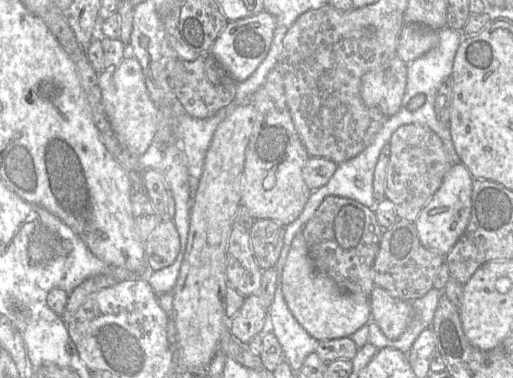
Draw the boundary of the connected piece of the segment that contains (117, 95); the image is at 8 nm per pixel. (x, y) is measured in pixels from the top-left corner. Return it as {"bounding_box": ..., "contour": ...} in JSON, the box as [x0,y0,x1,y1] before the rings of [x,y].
{"bounding_box":[98,57,158,157],"contour":[[[123,57],[115,68],[98,73],[102,104],[117,139],[130,153],[138,157],[143,155],[157,131],[158,107],[149,97],[139,62],[134,57]]]}

